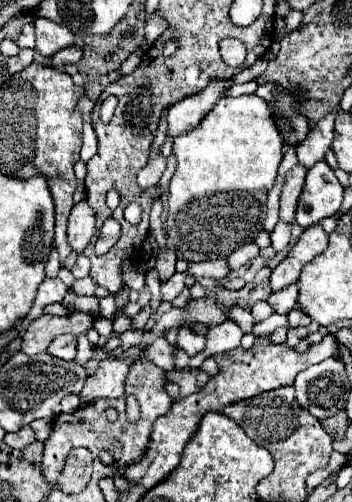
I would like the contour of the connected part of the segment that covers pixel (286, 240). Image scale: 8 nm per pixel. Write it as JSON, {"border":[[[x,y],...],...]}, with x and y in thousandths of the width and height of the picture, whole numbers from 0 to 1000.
{"border":[[[795,438],[795,442],[784,446],[784,454],[778,454],[778,462],[767,466],[778,498],[784,498],[784,502],[807,498],[807,494],[824,486],[824,470],[830,470],[830,446]]]}

